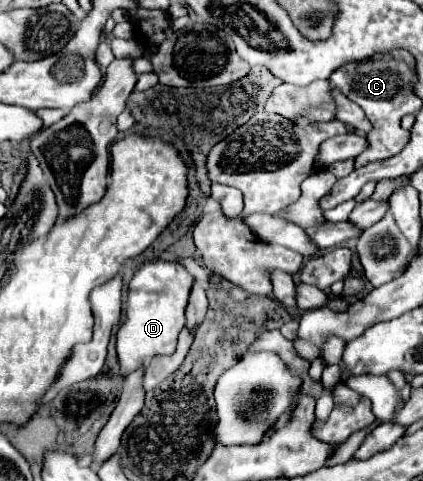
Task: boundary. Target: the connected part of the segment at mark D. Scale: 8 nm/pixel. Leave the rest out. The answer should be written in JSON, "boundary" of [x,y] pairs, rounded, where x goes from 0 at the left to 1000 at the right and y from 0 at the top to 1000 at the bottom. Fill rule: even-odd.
{"boundary":[[[390,541],[343,545],[319,565],[305,586],[300,665],[277,690],[277,740],[291,782],[300,782],[305,769],[348,761],[362,740],[409,736],[418,699],[437,678],[437,636],[452,607],[452,586],[452,574],[428,549]]]}

